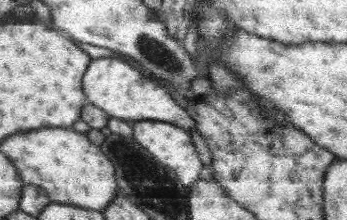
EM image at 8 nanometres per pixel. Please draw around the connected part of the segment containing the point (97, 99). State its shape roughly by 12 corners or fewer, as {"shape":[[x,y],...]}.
{"shape":[[96,58],[90,104],[131,123],[196,130],[165,88],[124,59]]}

